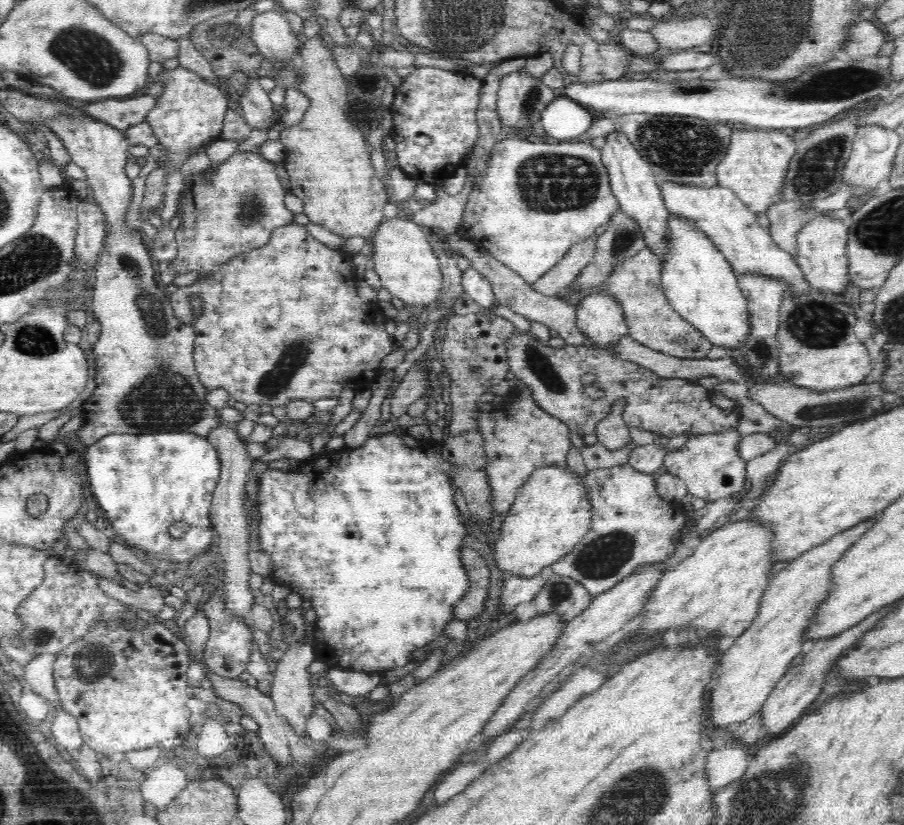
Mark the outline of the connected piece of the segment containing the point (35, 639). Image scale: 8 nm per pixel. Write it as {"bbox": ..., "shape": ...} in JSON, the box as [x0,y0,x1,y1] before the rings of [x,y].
{"bbox":[16,553,141,655],"shape":[[[50,553],[44,561],[44,580],[20,606],[16,608],[21,618],[18,646],[26,653],[36,655],[58,654],[72,642],[84,638],[97,620],[116,619],[117,616],[135,616],[141,613],[136,609],[110,598],[100,588],[98,576],[73,560],[71,553]]]}

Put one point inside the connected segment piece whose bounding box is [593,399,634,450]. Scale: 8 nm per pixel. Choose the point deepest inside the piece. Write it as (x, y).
(612, 431)

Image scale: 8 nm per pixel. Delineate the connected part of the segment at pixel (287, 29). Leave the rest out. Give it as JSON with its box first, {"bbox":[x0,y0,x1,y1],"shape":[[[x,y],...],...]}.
{"bbox":[251,9,298,60],"shape":[[[276,9],[256,15],[251,28],[252,42],[264,56],[278,60],[297,59],[298,38],[285,12]]]}

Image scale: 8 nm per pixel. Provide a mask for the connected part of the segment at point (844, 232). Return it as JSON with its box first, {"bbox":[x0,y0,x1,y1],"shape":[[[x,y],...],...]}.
{"bbox":[797,214,849,296],"shape":[[[819,214],[811,218],[797,234],[797,263],[803,270],[810,286],[822,293],[840,296],[849,282],[849,261],[847,256],[848,221]]]}

